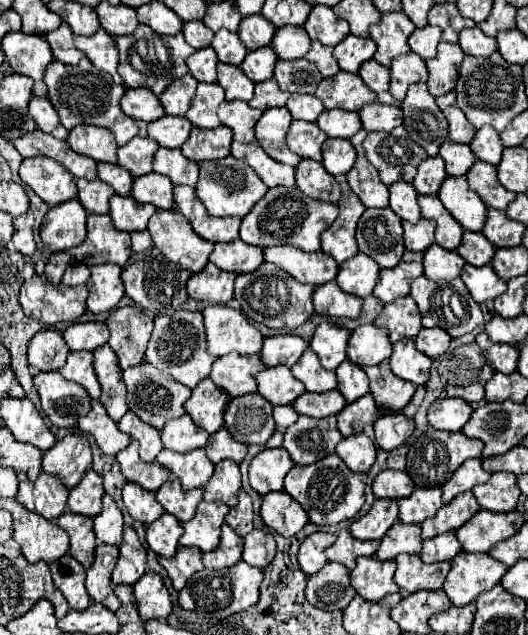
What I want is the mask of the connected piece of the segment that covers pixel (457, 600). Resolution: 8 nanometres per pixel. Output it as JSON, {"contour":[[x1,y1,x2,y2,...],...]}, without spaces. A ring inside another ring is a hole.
{"contour":[[460,552,452,560,452,568,444,582,444,592,454,606,466,606,478,598,478,594,494,588,506,574,502,562,490,558,488,554]]}

